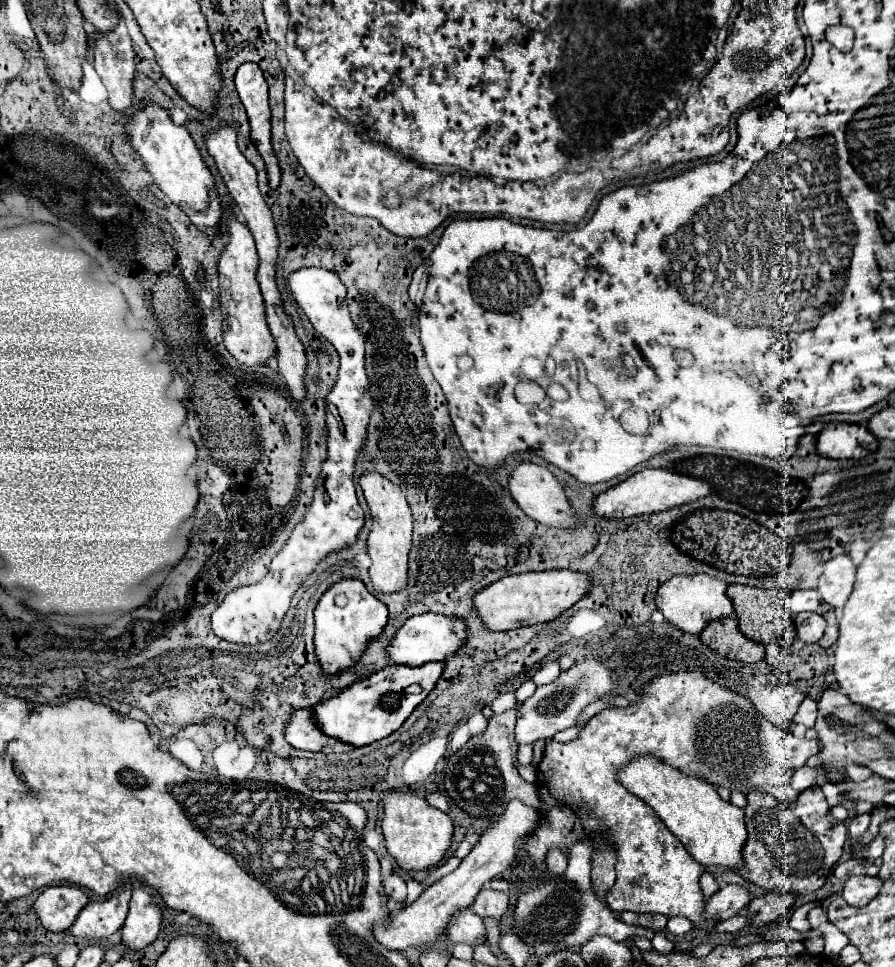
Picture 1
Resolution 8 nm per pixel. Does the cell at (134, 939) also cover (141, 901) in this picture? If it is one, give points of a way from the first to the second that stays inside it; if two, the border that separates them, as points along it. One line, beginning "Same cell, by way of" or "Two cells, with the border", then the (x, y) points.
Same cell, by way of (136, 920)

